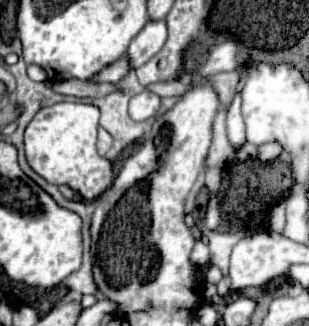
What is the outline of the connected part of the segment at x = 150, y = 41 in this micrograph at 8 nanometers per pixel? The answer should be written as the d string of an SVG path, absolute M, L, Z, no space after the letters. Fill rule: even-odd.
M148 21L146 27L132 39L126 57L130 63L130 69L136 69L150 61L164 45L166 41L166 23L164 21Z

